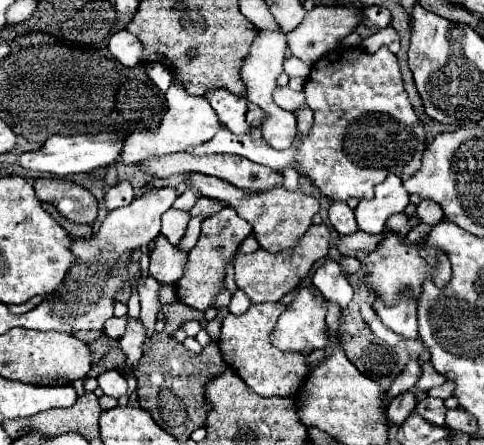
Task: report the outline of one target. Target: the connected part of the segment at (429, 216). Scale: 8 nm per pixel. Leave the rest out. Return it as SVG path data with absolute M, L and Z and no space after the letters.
M421 200L419 206L417 206L417 216L419 216L421 222L427 222L427 224L435 226L437 222L443 220L443 210L433 200Z

